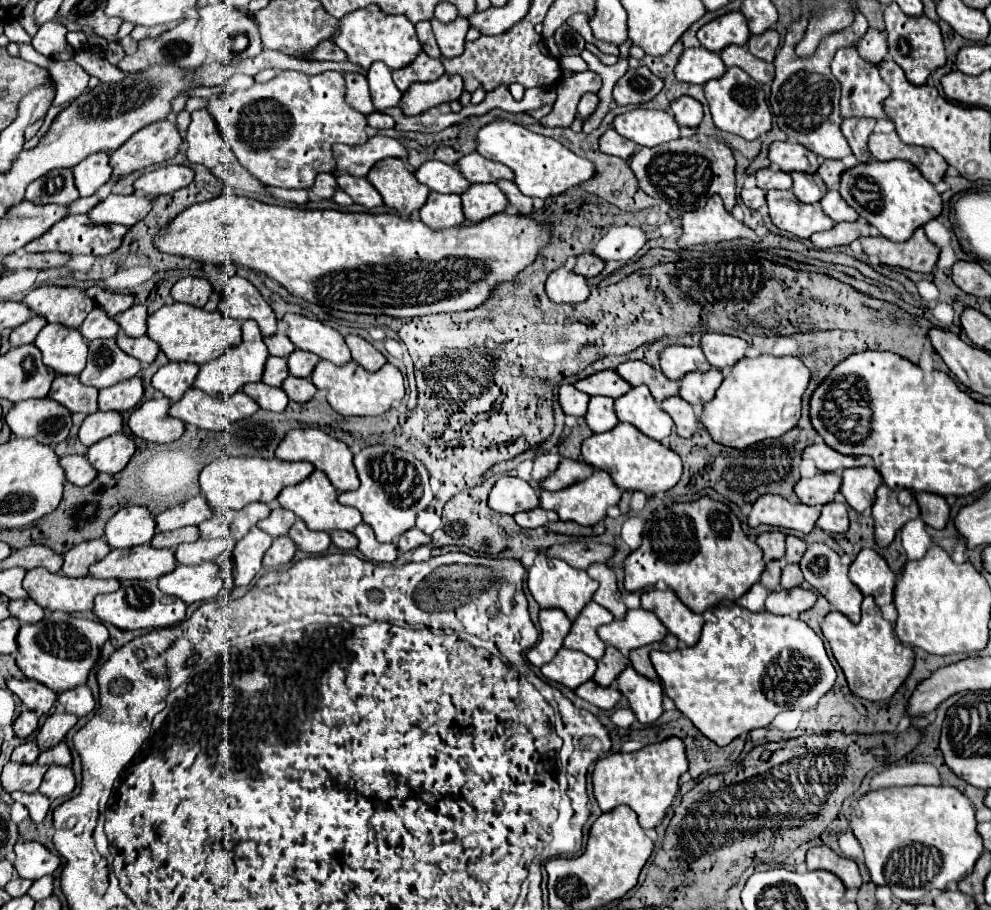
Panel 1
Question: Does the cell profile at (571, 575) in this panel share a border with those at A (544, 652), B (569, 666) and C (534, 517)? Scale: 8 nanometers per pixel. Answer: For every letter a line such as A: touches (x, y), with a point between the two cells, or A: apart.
A: touches (560, 609)
B: apart
C: apart

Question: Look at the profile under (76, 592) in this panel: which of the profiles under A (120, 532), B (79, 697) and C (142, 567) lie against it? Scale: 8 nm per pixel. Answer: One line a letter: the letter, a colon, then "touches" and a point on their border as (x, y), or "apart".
A: apart
B: apart
C: touches (103, 578)

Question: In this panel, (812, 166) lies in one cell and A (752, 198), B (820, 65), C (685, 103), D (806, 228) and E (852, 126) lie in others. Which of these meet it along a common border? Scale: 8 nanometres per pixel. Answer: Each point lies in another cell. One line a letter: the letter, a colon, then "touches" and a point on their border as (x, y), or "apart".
A: apart
B: touches (805, 147)
C: apart
D: apart
E: apart

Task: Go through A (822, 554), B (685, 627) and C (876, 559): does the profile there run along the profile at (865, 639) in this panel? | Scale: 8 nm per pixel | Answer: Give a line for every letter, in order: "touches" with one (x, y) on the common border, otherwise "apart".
A: touches (847, 617)
B: apart
C: touches (872, 598)

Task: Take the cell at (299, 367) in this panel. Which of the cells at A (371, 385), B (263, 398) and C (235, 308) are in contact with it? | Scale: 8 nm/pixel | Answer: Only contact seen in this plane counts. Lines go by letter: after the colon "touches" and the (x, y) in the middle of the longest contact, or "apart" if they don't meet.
A: touches (314, 368)
B: apart
C: apart

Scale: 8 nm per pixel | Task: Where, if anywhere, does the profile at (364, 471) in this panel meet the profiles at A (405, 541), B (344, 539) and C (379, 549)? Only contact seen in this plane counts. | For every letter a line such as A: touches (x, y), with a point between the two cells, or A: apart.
A: touches (404, 531)
B: apart
C: touches (374, 534)

